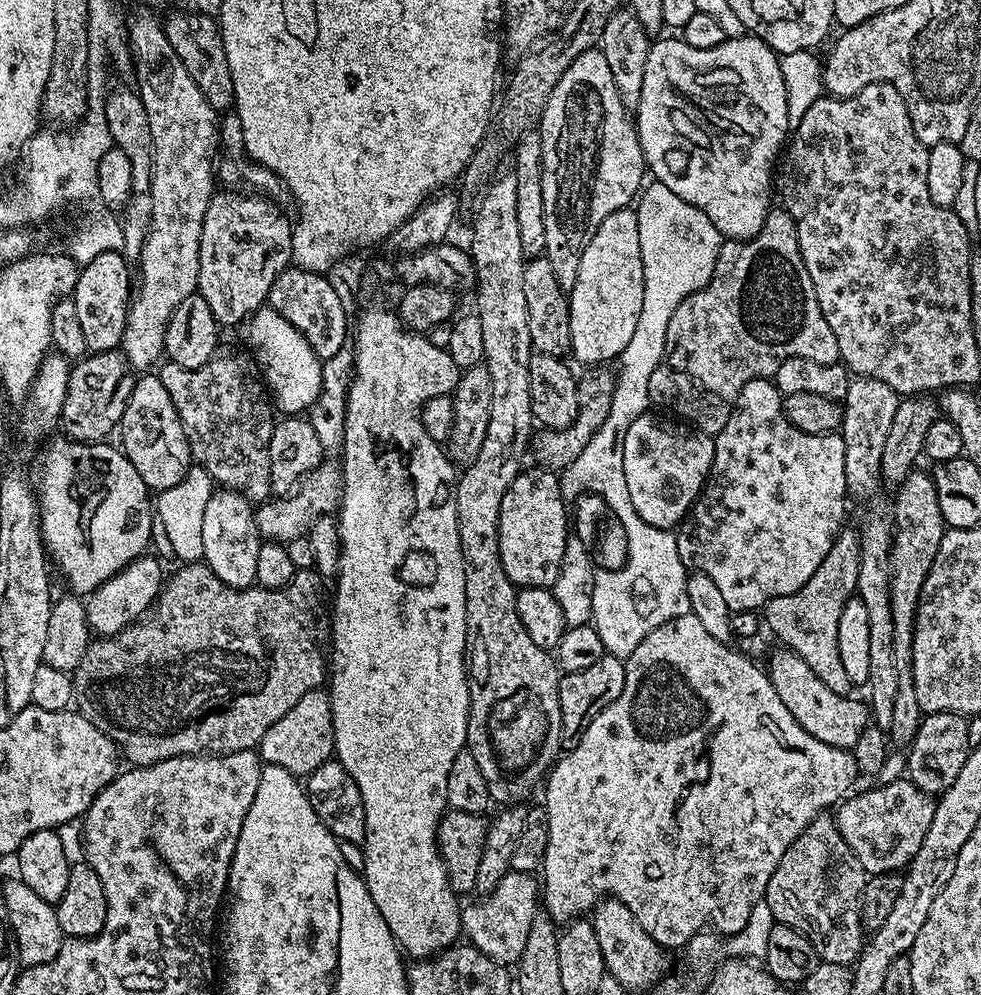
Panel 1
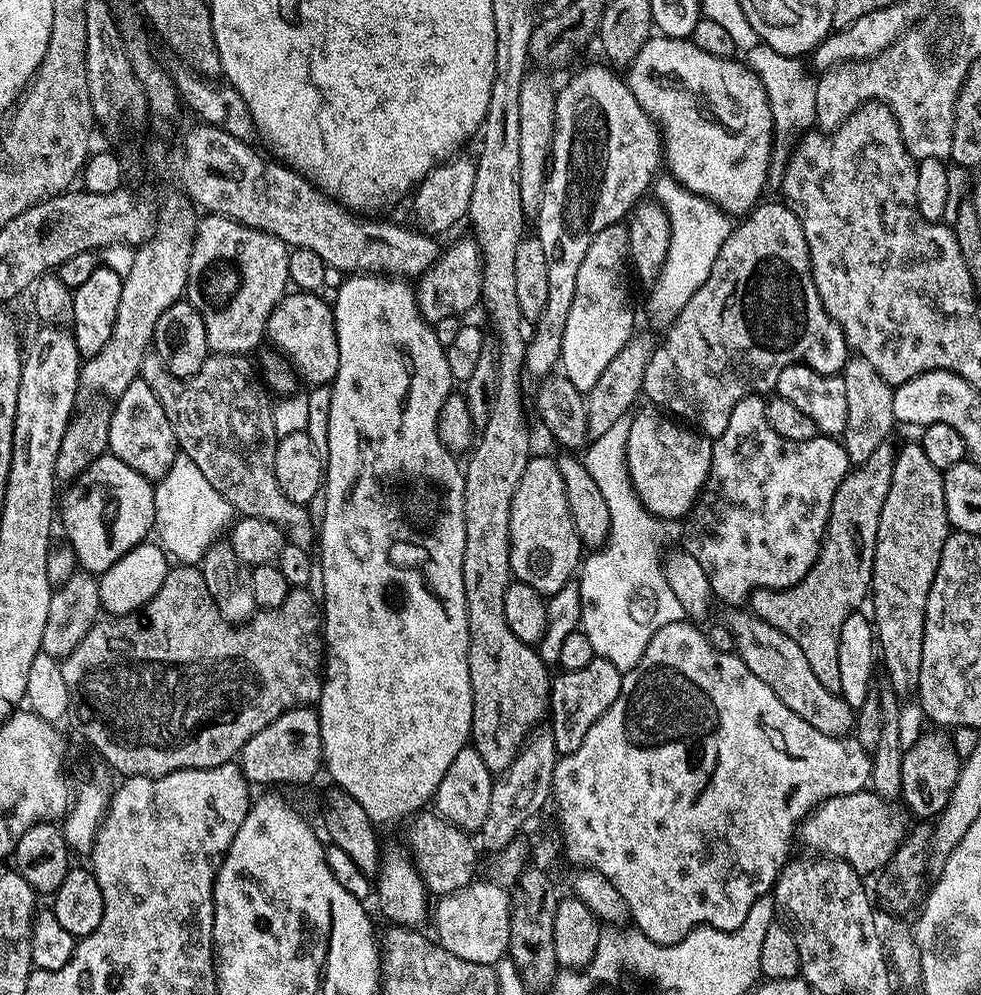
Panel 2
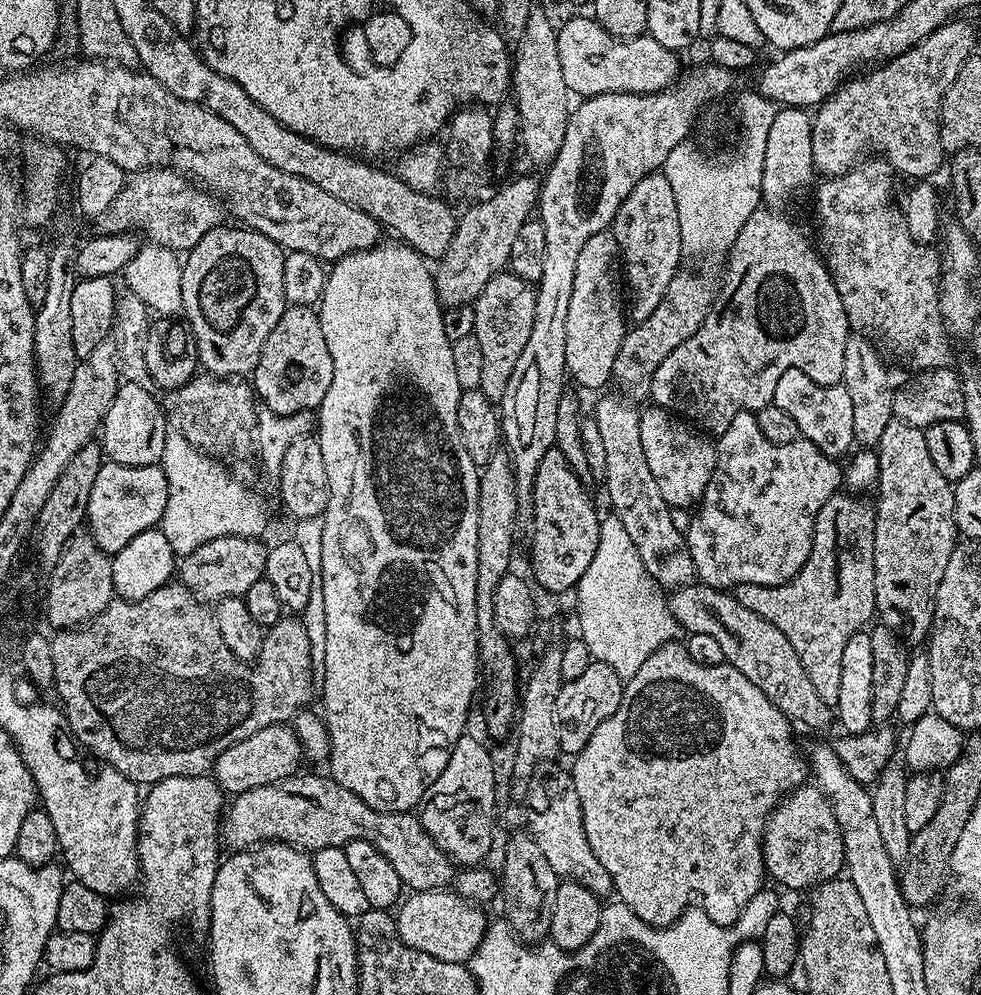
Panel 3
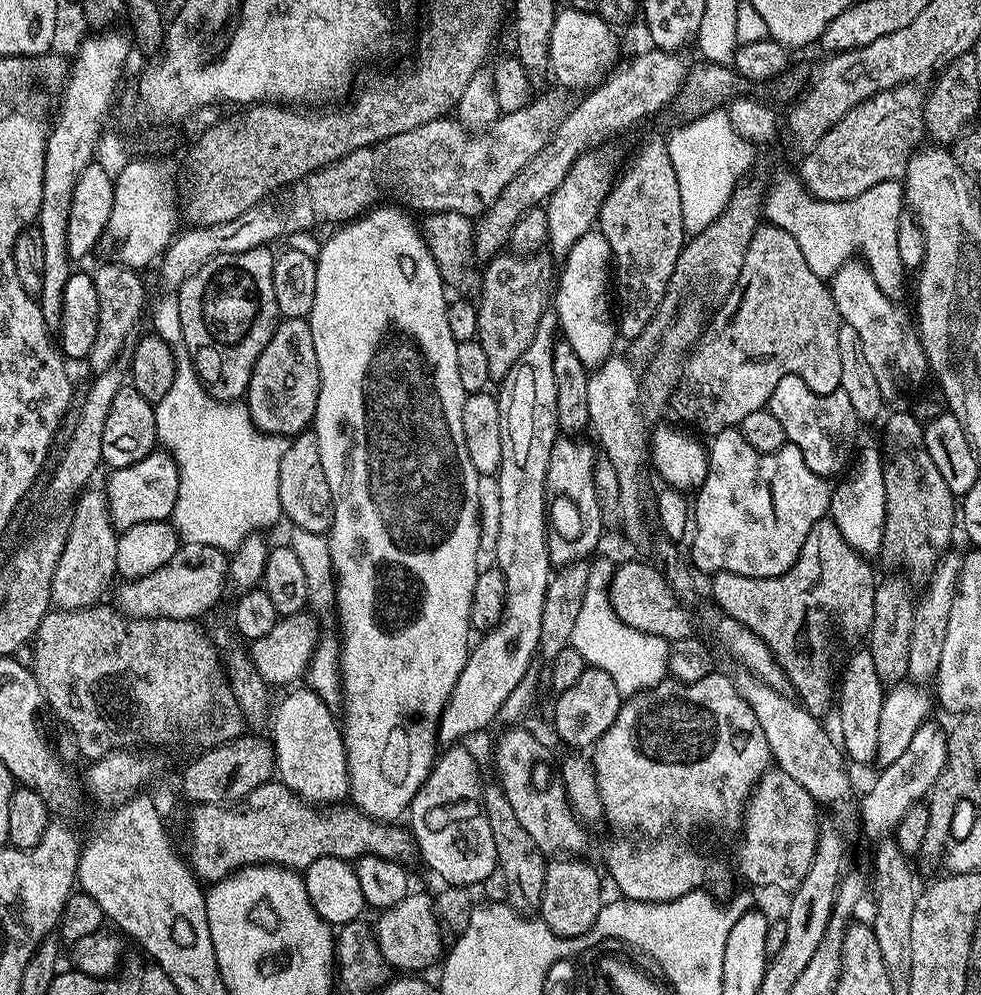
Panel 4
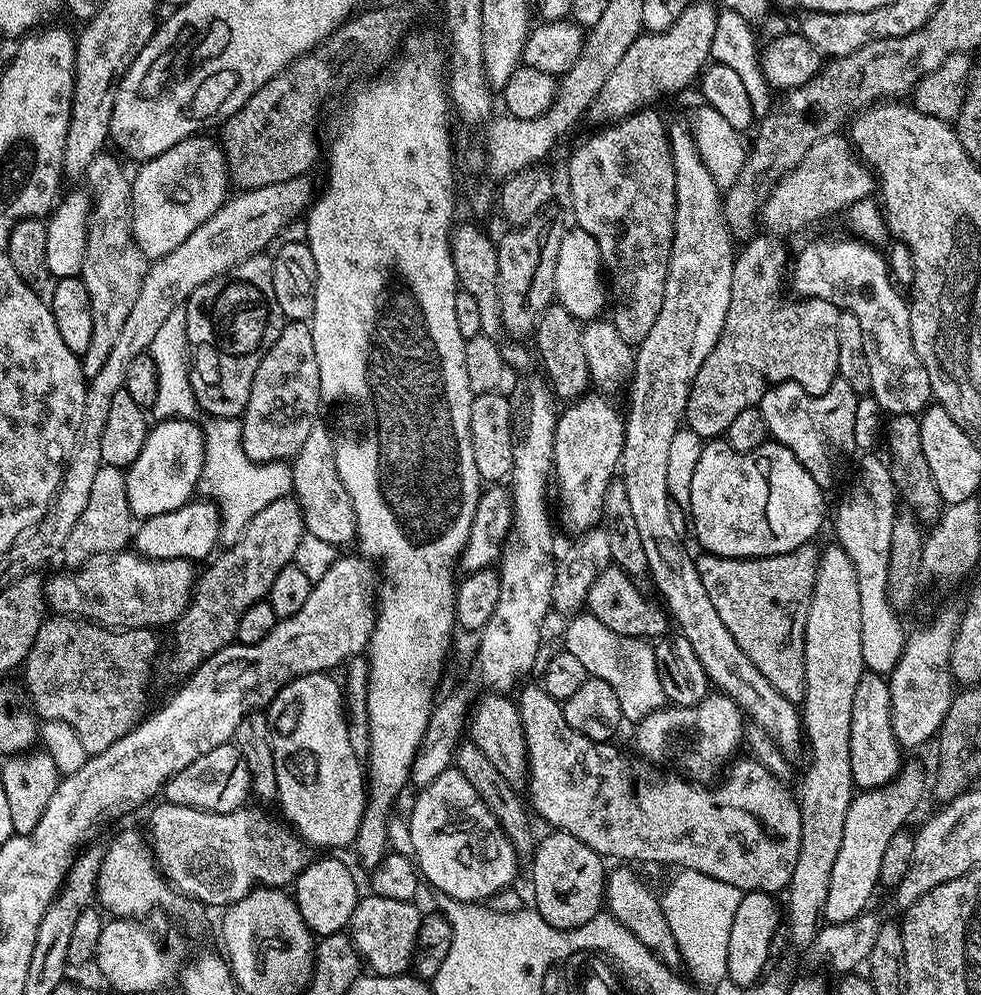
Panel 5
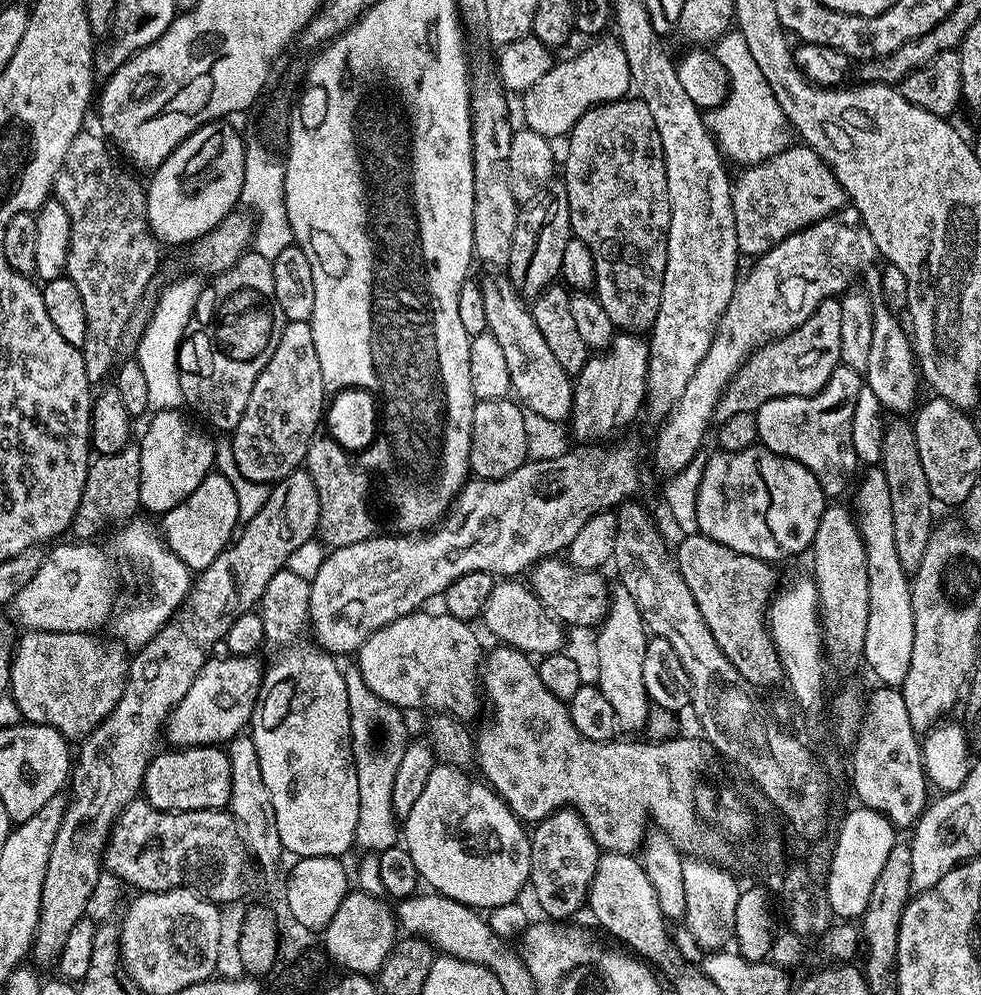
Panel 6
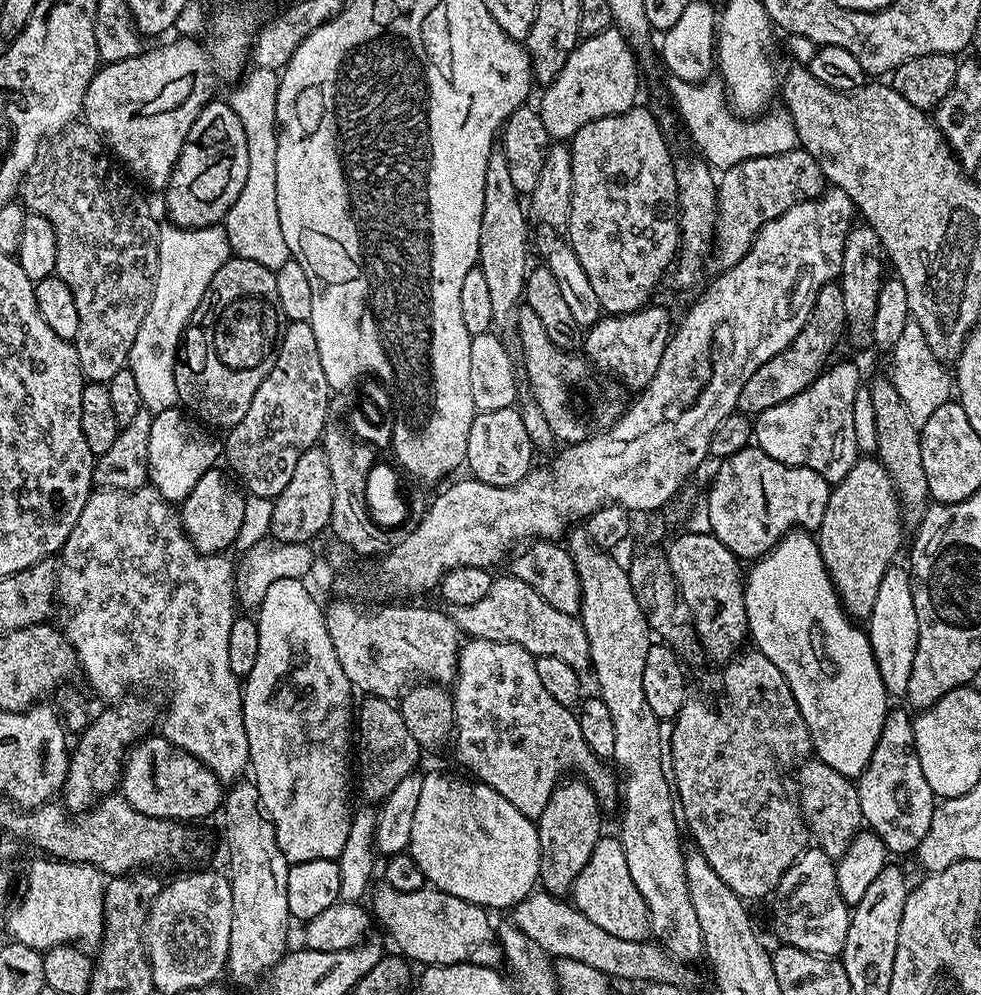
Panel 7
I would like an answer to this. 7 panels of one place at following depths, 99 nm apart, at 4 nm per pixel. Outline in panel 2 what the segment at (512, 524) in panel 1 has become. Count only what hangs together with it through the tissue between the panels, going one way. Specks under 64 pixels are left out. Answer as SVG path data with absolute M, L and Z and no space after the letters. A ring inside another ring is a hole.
M529 455L526 470L522 470L522 482L518 482L518 490L514 490L510 512L510 566L513 577L521 584L534 586L534 590L549 598L562 587L573 583L581 563L582 545L578 530L574 528L574 518L570 512L570 502L566 498L566 482L562 480L562 470L558 470L551 455Z

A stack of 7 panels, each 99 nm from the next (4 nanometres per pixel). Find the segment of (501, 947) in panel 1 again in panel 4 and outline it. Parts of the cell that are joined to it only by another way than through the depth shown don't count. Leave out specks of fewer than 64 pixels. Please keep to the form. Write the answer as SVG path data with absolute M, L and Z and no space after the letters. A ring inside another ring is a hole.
M409 891L405 900L398 902L398 906L385 908L379 913L380 921L375 921L374 931L376 941L382 950L382 958L386 958L389 969L400 974L420 974L423 968L439 961L440 932L442 924L436 914L433 897L424 892Z

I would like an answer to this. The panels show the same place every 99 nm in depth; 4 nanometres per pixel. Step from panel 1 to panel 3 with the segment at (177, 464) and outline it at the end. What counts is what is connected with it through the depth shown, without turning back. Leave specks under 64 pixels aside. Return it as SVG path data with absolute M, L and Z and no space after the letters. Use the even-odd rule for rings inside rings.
M127 382L121 383L117 388L114 402L110 402L110 410L106 410L102 425L102 451L111 463L139 468L160 464L170 424L161 401L159 404L152 394L147 388Z

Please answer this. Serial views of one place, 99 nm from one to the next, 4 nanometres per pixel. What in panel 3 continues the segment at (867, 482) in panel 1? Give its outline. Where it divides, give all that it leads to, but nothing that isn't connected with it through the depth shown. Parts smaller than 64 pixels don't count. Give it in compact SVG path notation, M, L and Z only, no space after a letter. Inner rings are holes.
M849 335L846 342L846 359L842 366L842 383L850 390L850 403L854 405L855 443L860 446L876 446L893 420L892 395L894 383L888 377L888 368L876 353L877 345L867 335Z

